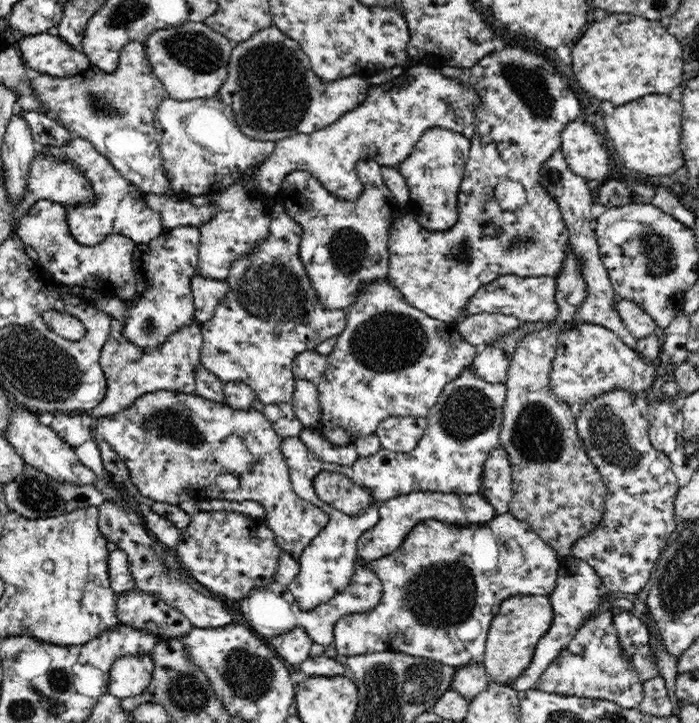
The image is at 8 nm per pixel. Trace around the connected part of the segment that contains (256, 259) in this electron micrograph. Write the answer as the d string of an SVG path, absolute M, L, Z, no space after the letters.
M286 205L273 210L268 236L258 241L249 251L229 265L226 296L213 309L212 317L201 323L203 345L200 364L212 371L225 383L244 383L254 391L255 398L263 404L290 403L294 392L294 358L300 352L315 350L325 339L337 337L346 328L346 311L326 310L316 297L306 269L299 257L299 244L303 236L303 226L292 218Z

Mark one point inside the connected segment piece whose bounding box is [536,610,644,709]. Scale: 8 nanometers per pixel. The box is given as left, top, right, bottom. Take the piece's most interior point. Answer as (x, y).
(593, 666)

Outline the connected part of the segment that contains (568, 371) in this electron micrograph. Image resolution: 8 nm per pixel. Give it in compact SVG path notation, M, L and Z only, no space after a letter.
M578 323L559 336L559 346L552 361L551 391L572 408L586 406L590 400L614 390L628 391L637 398L646 398L646 390L654 382L654 367L644 363L644 357L624 344L612 331L600 325Z

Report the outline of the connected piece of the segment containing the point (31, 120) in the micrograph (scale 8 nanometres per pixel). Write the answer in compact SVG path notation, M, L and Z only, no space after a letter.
M23 110L22 113L38 147L62 146L72 140L70 130L47 114L32 110Z

